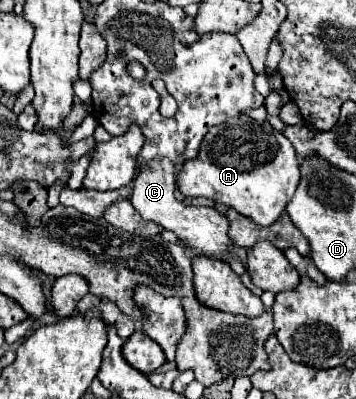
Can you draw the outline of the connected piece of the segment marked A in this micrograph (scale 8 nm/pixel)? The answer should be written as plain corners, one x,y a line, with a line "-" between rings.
247,115
211,127
199,147
199,155
185,161
177,173
177,189
185,197
209,197
219,205
233,207
259,225
277,221
291,201
297,183
299,159
291,141
267,121
255,121

